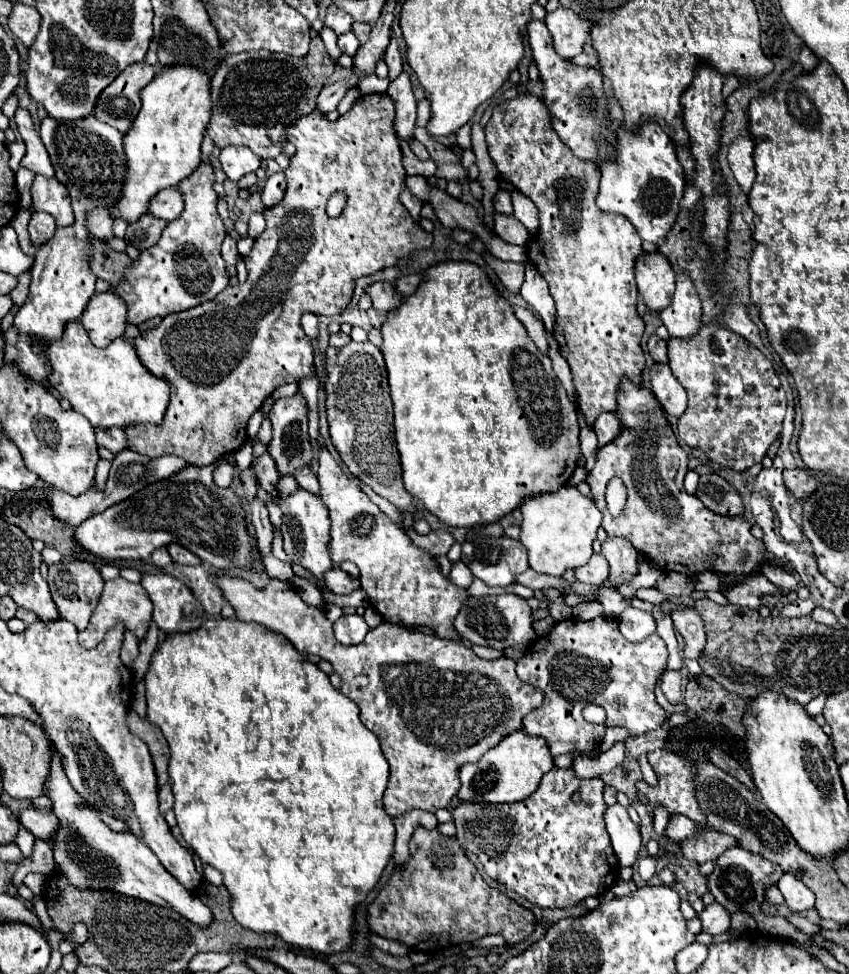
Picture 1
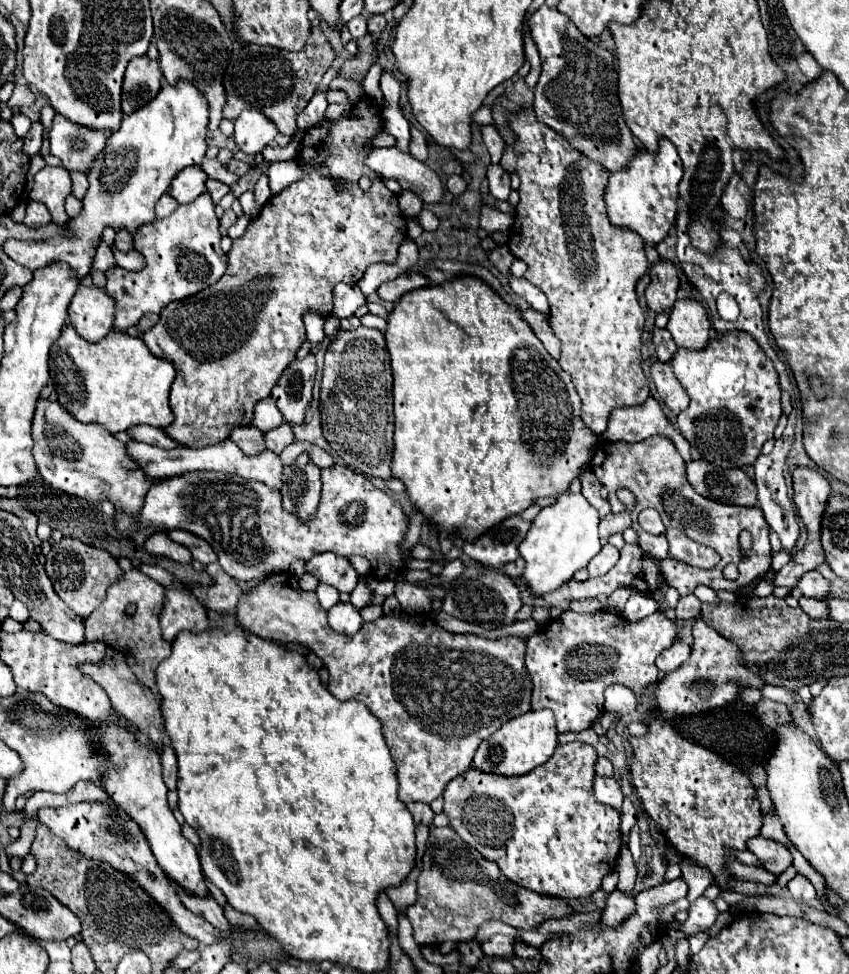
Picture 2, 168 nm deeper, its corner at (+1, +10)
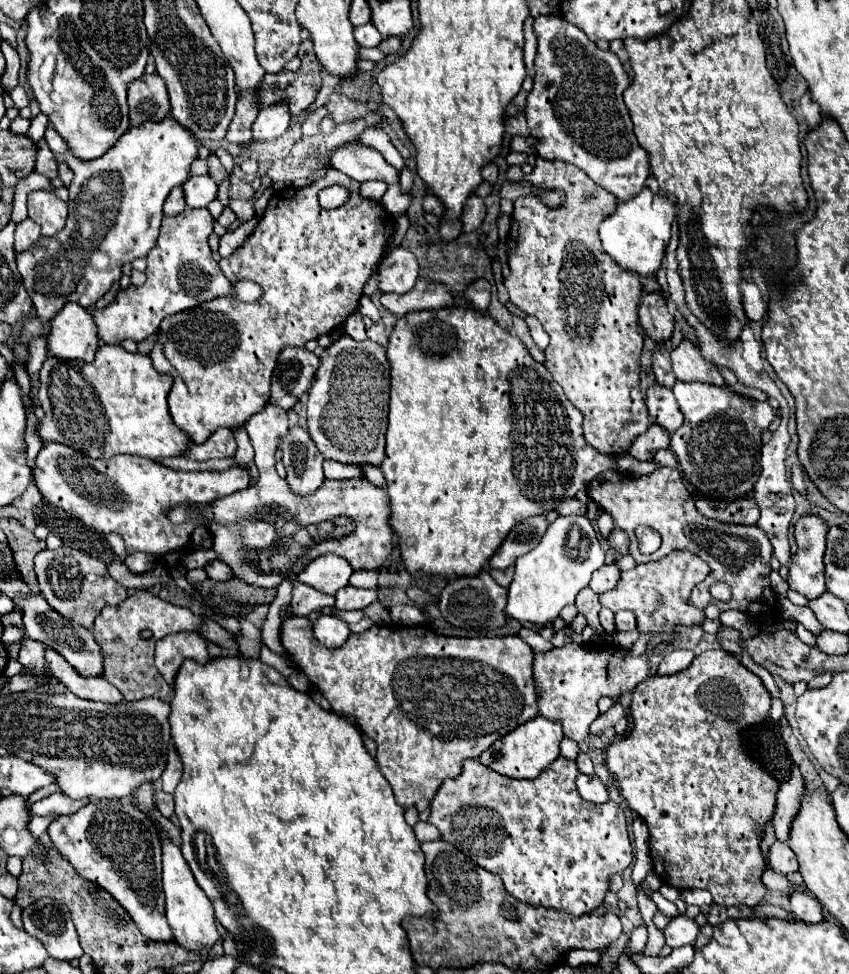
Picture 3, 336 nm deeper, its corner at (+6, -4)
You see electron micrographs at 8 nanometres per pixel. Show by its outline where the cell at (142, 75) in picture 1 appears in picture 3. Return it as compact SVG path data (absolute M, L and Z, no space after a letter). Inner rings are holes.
M145 74L129 84L129 118L131 126L147 122L161 122L171 114L165 82L159 74Z

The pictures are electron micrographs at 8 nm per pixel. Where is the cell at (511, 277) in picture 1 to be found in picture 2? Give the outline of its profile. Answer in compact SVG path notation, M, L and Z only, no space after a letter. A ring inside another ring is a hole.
M512 272L508 274L508 280L510 280L510 288L512 288L520 298L524 298L534 310L548 314L548 300L546 300L546 296L542 294L542 290L538 290L534 284L526 282L526 278L514 276Z

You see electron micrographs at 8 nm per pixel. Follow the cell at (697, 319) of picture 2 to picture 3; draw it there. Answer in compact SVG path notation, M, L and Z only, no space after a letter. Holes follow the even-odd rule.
M681 342L671 352L671 362L679 382L705 382L713 386L725 386L725 380L719 370L701 356L701 350L695 342Z

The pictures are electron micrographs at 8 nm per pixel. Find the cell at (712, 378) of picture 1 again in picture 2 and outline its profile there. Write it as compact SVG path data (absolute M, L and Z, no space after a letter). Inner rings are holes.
M732 330L726 336L716 334L710 338L710 346L706 346L706 350L678 350L670 364L674 368L676 378L690 396L688 410L678 414L676 420L682 436L708 462L714 462L724 468L750 466L758 458L764 442L774 436L778 418L782 414L780 410L782 390L778 382L778 372L774 370L774 364L766 358L766 354L762 354L758 342L754 342L750 334L742 334L742 330L738 332Z

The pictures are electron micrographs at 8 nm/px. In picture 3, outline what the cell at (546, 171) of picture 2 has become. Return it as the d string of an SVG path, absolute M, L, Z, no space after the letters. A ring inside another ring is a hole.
M537 158L531 176L525 176L519 166L511 166L507 170L507 180L529 180L537 188L563 190L567 194L565 204L555 210L541 204L537 196L515 200L515 212L507 238L511 274L509 278L505 278L505 288L511 302L529 316L535 316L543 324L545 332L551 336L551 344L545 350L543 366L563 388L571 404L583 412L585 440L601 454L627 454L629 444L639 434L645 434L651 422L647 418L645 400L639 392L639 356L643 348L643 330L637 322L637 306L643 288L639 276L633 276L633 272L623 272L615 264L615 260L607 252L603 252L597 234L601 220L605 220L605 216L609 216L609 212L617 208L617 198L595 184L585 172L581 172L581 168L565 164L563 160L559 162Z

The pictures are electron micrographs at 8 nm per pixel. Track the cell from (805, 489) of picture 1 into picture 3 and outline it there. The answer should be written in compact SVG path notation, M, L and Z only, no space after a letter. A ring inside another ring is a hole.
M801 516L795 524L797 552L789 564L789 588L801 592L809 600L825 594L823 554L825 554L827 528L817 516Z

